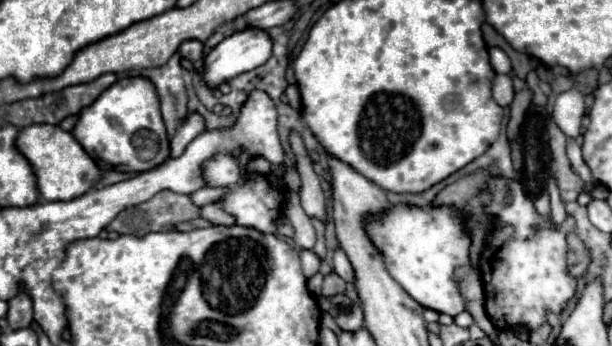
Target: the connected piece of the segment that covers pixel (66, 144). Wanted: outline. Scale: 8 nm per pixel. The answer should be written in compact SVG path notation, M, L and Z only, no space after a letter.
M28 125L18 129L16 149L28 159L36 175L36 189L44 201L70 201L86 193L100 177L100 169L86 155L82 145L58 125Z

